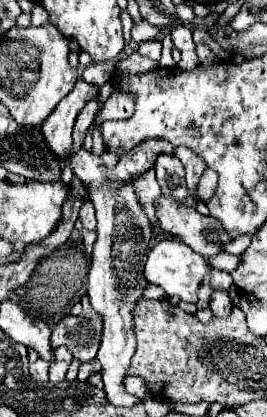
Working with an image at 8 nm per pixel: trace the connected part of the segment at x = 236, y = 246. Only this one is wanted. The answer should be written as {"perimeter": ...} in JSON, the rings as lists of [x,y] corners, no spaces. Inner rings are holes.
{"perimeter":[[[239,235],[239,237],[233,239],[233,245],[227,247],[225,251],[233,253],[233,255],[241,255],[249,247],[249,241],[251,241],[251,235]]]}

